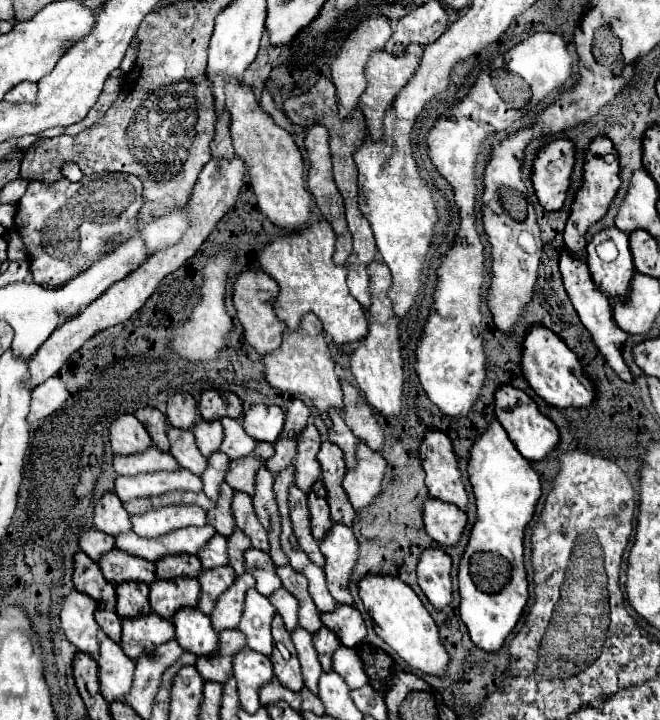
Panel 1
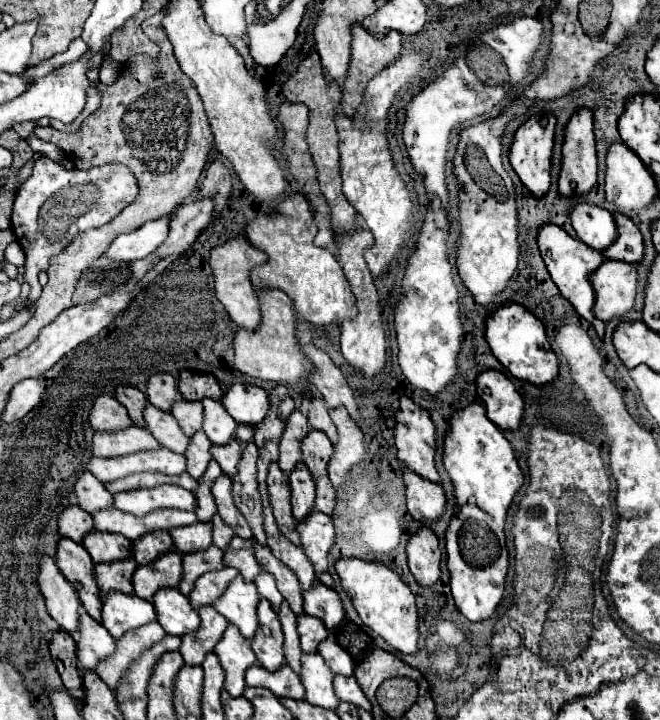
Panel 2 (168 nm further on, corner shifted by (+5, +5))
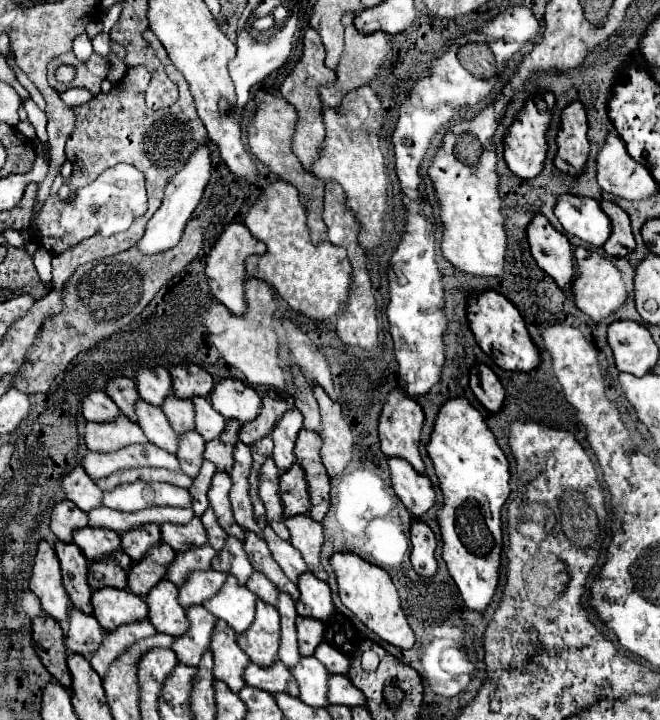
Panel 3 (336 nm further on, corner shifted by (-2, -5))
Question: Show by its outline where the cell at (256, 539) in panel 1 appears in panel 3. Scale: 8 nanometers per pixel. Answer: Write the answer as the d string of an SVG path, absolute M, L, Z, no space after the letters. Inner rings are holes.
M216 471L214 479L212 479L212 487L208 491L208 499L210 499L210 505L212 505L214 513L216 513L216 517L218 517L220 527L228 535L244 541L244 529L234 521L234 515L232 515L230 497L228 497L230 495L230 487L232 487L230 475L222 473L222 471Z

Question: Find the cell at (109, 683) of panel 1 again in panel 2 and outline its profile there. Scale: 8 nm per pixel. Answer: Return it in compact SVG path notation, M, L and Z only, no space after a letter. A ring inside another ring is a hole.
M89 613L79 615L79 639L77 639L77 665L81 671L95 671L99 659L115 651L115 639L109 631L95 621Z

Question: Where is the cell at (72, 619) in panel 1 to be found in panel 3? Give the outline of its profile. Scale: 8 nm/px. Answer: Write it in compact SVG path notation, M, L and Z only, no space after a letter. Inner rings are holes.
M46 541L38 545L30 577L30 589L40 599L46 615L50 615L54 621L62 625L68 621L72 603L62 585L60 563L54 553L54 547L50 547Z

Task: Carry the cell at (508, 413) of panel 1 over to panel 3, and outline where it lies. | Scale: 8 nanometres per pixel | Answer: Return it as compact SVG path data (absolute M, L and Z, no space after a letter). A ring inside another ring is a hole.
M480 363L478 367L474 367L474 371L470 371L470 389L490 413L502 411L504 401L506 401L506 391L498 375L490 371L490 367Z

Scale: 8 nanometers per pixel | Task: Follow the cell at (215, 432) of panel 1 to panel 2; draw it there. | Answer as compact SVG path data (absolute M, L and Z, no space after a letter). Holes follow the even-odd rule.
M177 399L175 405L171 407L171 415L177 419L179 427L183 429L185 435L193 435L201 429L203 425L203 405L199 401L183 401Z

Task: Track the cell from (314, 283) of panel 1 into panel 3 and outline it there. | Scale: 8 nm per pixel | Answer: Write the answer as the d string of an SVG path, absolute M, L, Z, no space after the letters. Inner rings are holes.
M284 181L272 183L252 205L244 225L268 247L266 255L250 257L246 261L246 271L250 277L270 283L296 313L314 321L328 321L346 311L352 283L352 265L348 263L346 251L340 247L334 247L326 241L312 245L310 229L306 225L306 211L298 199L296 187Z

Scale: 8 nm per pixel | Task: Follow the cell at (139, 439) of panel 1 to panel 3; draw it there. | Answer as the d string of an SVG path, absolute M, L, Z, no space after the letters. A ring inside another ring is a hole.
M92 391L84 397L82 415L86 421L92 421L92 423L110 423L118 419L120 411L104 391Z

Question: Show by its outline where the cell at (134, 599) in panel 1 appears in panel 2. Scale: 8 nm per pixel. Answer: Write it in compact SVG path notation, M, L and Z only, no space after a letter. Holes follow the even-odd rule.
M127 557L127 561L113 561L111 565L107 563L95 565L95 581L99 585L99 591L101 593L121 591L131 595L133 593L131 577L135 569L137 569L137 563L133 557Z

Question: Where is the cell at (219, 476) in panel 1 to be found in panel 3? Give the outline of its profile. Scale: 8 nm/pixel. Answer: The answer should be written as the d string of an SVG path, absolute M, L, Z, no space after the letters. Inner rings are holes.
M192 431L190 435L180 435L180 447L178 447L178 461L182 471L188 477L196 477L202 463L204 463L204 451L206 451L206 441L202 439L202 435L198 435L196 431Z

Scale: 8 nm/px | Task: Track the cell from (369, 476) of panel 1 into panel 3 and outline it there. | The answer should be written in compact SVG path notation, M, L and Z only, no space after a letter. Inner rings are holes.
M314 387L314 397L318 399L320 413L322 413L322 463L328 471L328 477L340 475L352 461L354 449L354 435L350 421L342 413L342 405L334 403L320 387Z

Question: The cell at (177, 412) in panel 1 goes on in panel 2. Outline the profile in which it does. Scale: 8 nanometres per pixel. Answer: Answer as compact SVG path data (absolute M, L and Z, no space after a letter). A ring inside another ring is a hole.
M169 373L151 375L147 381L147 401L163 411L169 411L173 401L179 397L177 381Z

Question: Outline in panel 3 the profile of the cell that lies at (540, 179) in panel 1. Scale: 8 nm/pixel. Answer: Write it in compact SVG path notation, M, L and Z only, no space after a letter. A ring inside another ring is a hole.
M546 93L542 97L542 105L534 99L526 101L524 109L520 111L520 115L516 117L514 125L508 129L506 137L504 137L504 159L508 169L518 175L520 179L536 179L546 163L546 153L548 153L548 141L546 141L546 133L550 127L550 119L552 119L552 107L554 107L554 95ZM538 107L546 107L546 111L540 111Z

